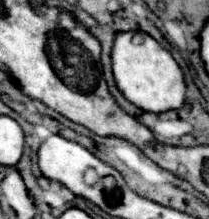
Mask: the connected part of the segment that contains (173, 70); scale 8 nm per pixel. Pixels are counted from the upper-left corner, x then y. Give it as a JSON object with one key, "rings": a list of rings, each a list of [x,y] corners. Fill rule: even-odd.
{"rings":[[[117,32],[113,52],[113,78],[121,94],[139,110],[165,112],[185,102],[185,82],[175,58],[145,32]]]}

